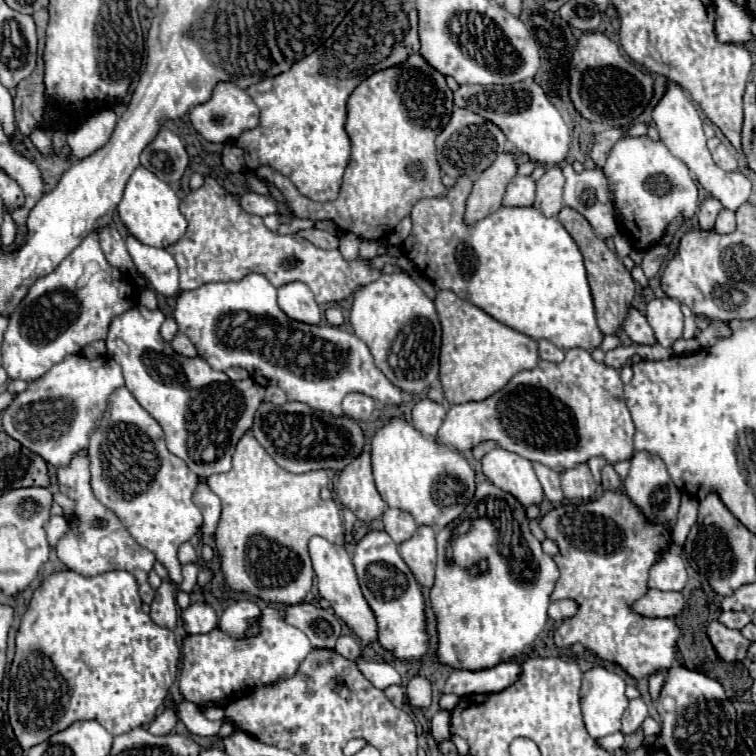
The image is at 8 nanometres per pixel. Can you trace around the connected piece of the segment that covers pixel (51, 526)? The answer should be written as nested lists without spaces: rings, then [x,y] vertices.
[[[51,516],[45,524],[45,530],[47,530],[47,540],[51,546],[57,544],[57,540],[63,536],[63,532],[67,530],[67,522],[63,520],[63,516]]]

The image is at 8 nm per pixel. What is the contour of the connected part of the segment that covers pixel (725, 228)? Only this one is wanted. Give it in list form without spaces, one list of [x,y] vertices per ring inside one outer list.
[[[723,208],[723,210],[719,212],[717,220],[715,220],[715,230],[717,230],[719,234],[729,234],[729,232],[733,232],[733,230],[735,230],[735,212]]]

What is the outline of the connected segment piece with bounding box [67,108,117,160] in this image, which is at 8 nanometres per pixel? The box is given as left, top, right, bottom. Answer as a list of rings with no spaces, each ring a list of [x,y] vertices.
[[[105,108],[91,118],[87,118],[75,132],[67,136],[67,144],[75,158],[87,158],[97,148],[101,148],[113,134],[113,128],[117,124],[117,116],[111,108]]]

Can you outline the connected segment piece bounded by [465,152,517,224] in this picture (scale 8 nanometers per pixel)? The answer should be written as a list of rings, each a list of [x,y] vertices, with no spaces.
[[[503,152],[497,160],[475,180],[473,192],[467,200],[465,222],[473,224],[501,206],[509,180],[517,174],[517,162],[511,152]]]

